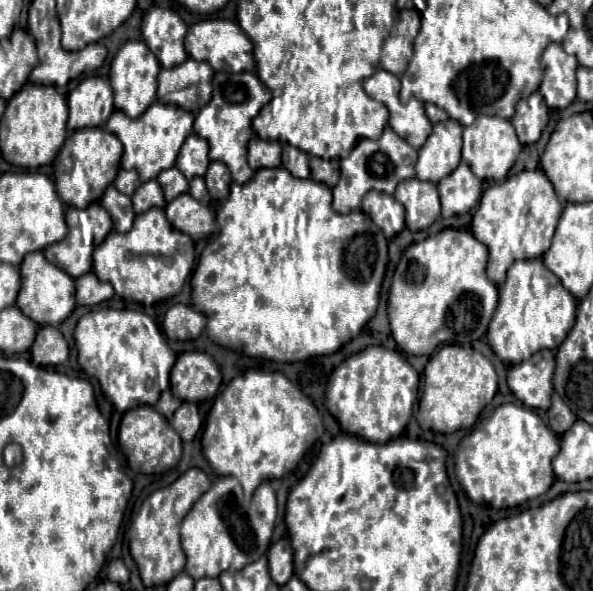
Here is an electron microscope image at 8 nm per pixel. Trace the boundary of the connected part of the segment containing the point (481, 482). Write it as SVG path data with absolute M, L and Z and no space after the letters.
M501 404L494 410L483 411L471 434L461 440L455 454L455 476L475 504L513 508L551 488L555 480L551 460L559 452L559 436L527 406Z

